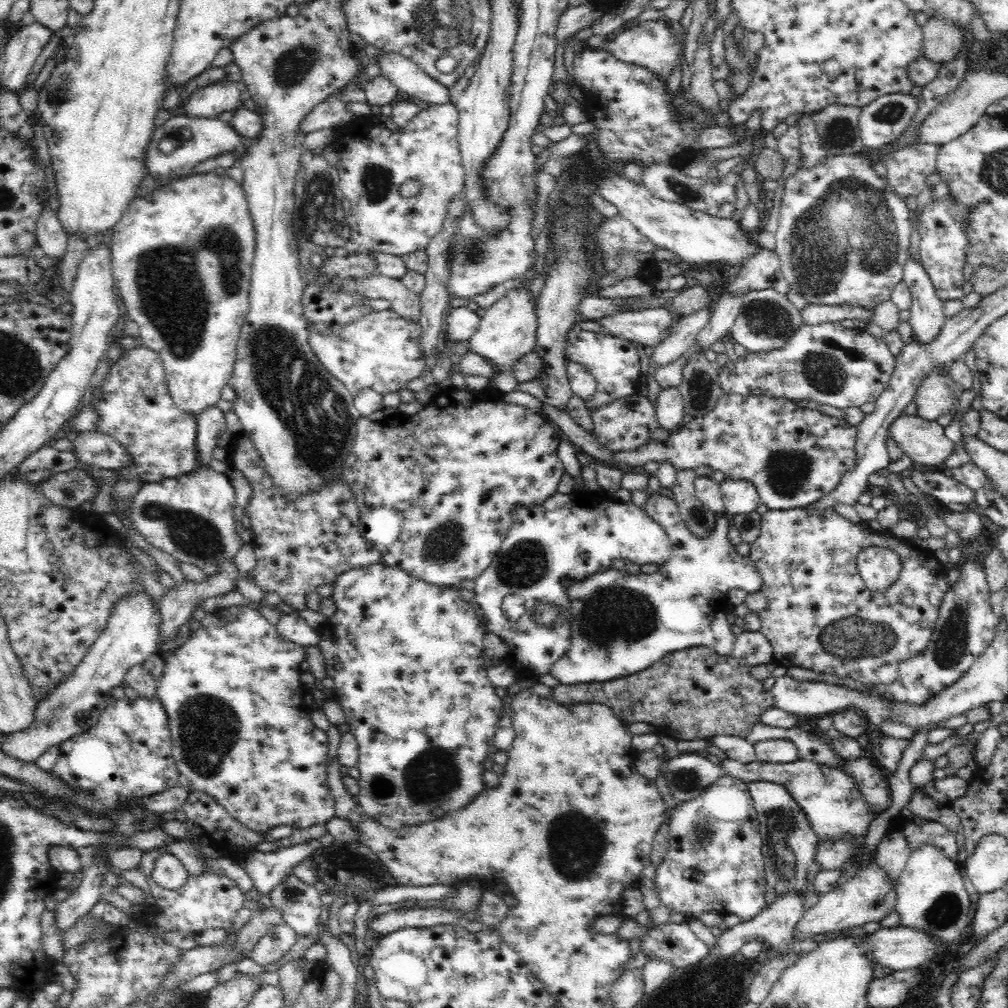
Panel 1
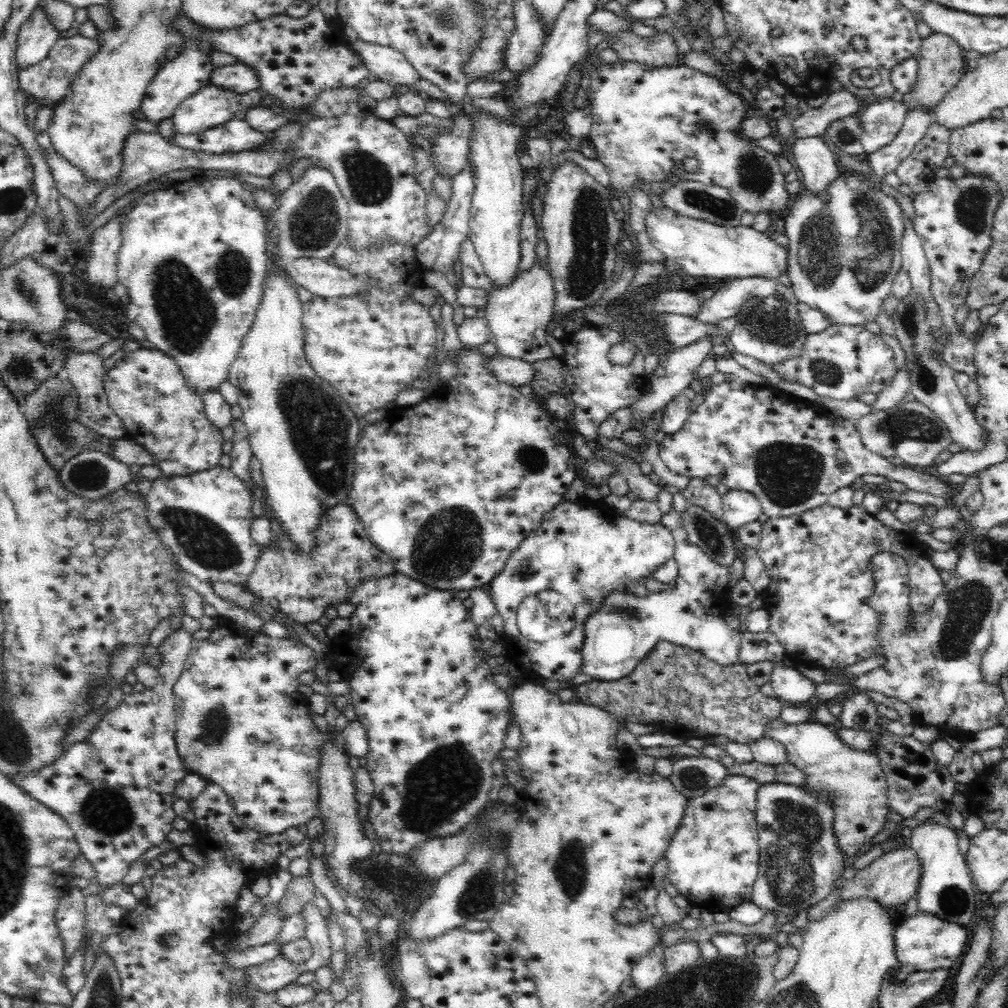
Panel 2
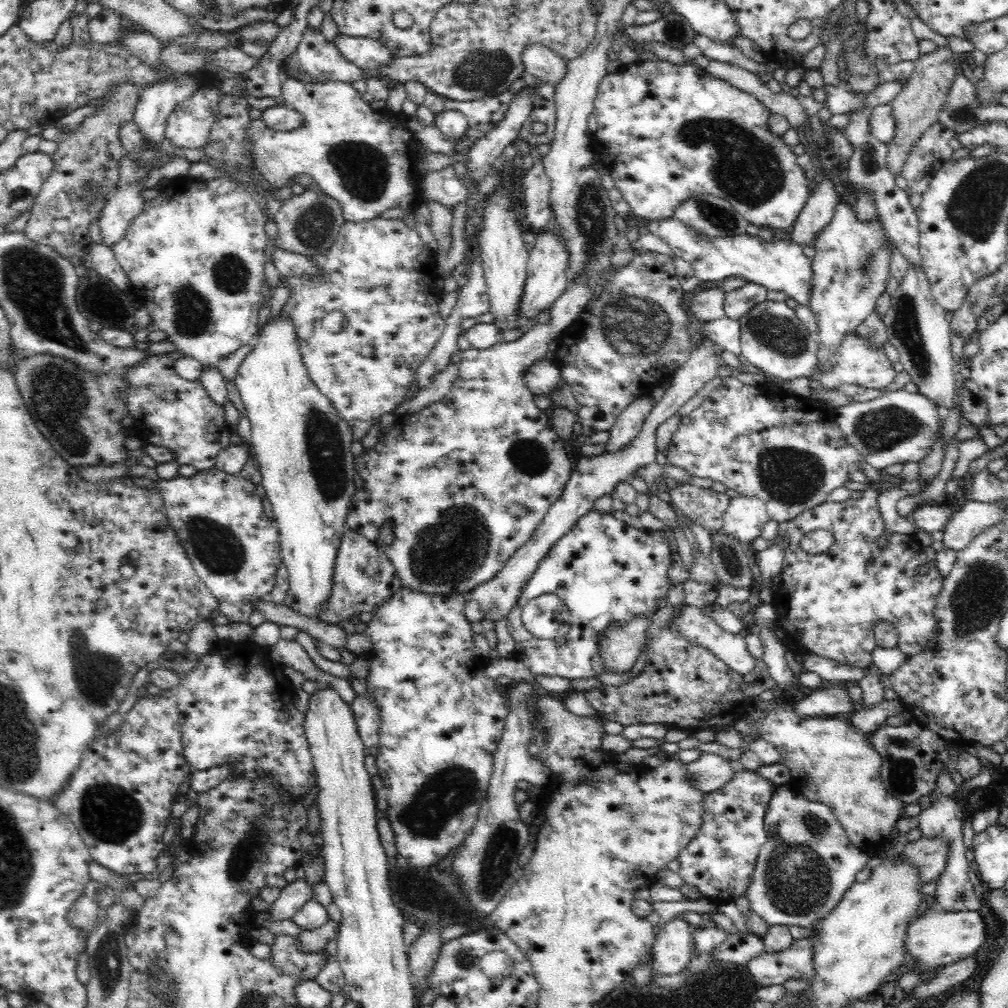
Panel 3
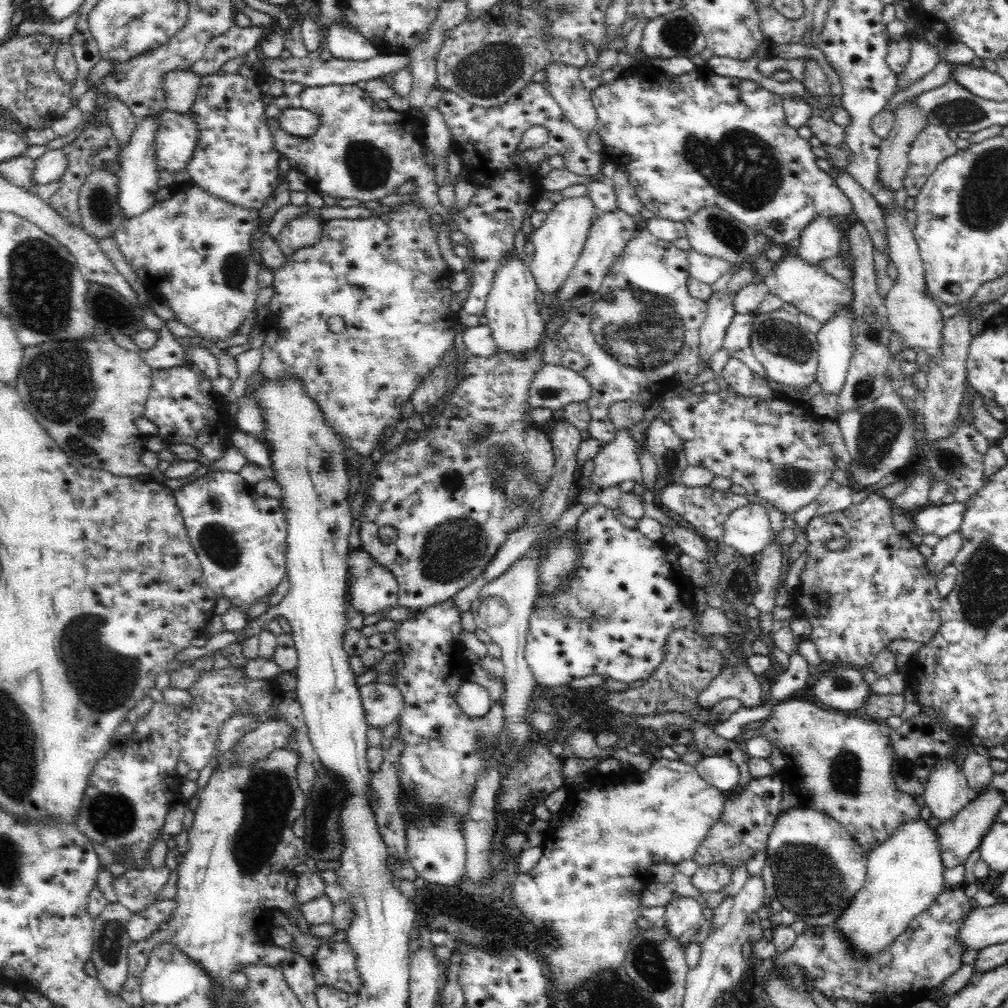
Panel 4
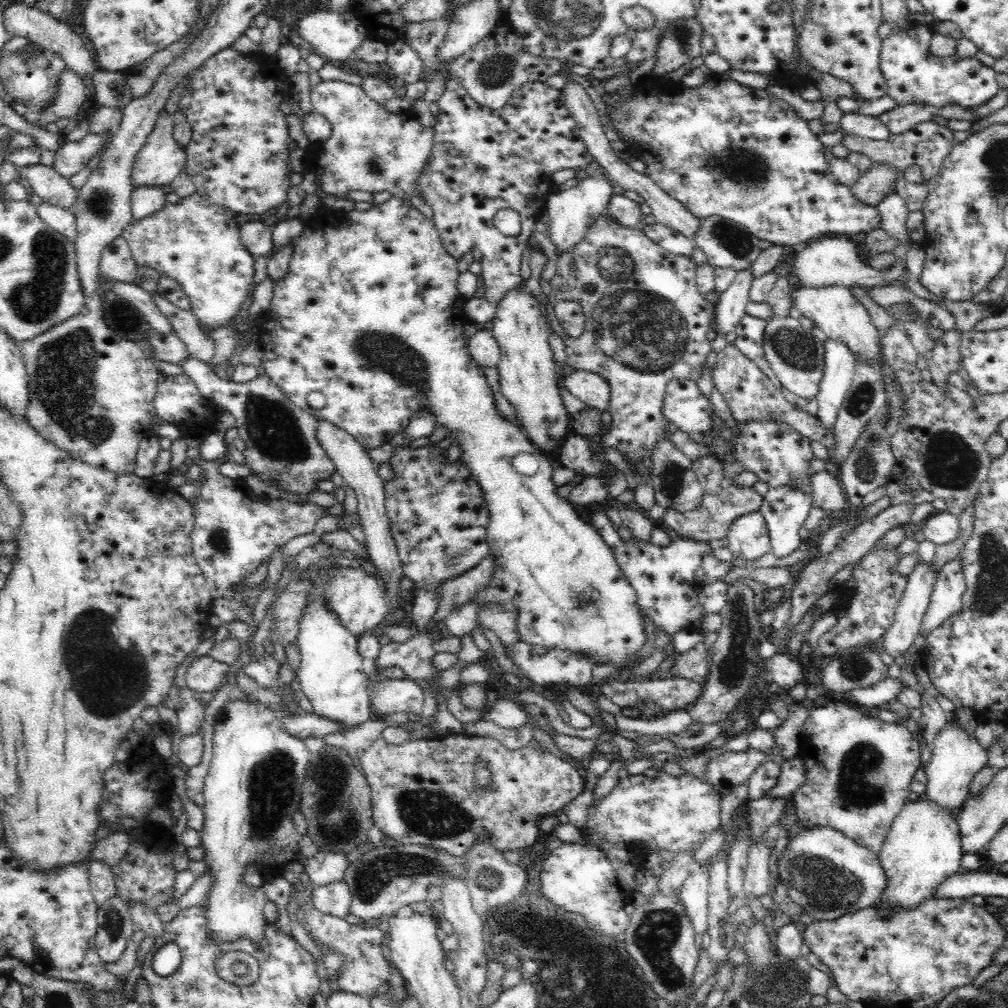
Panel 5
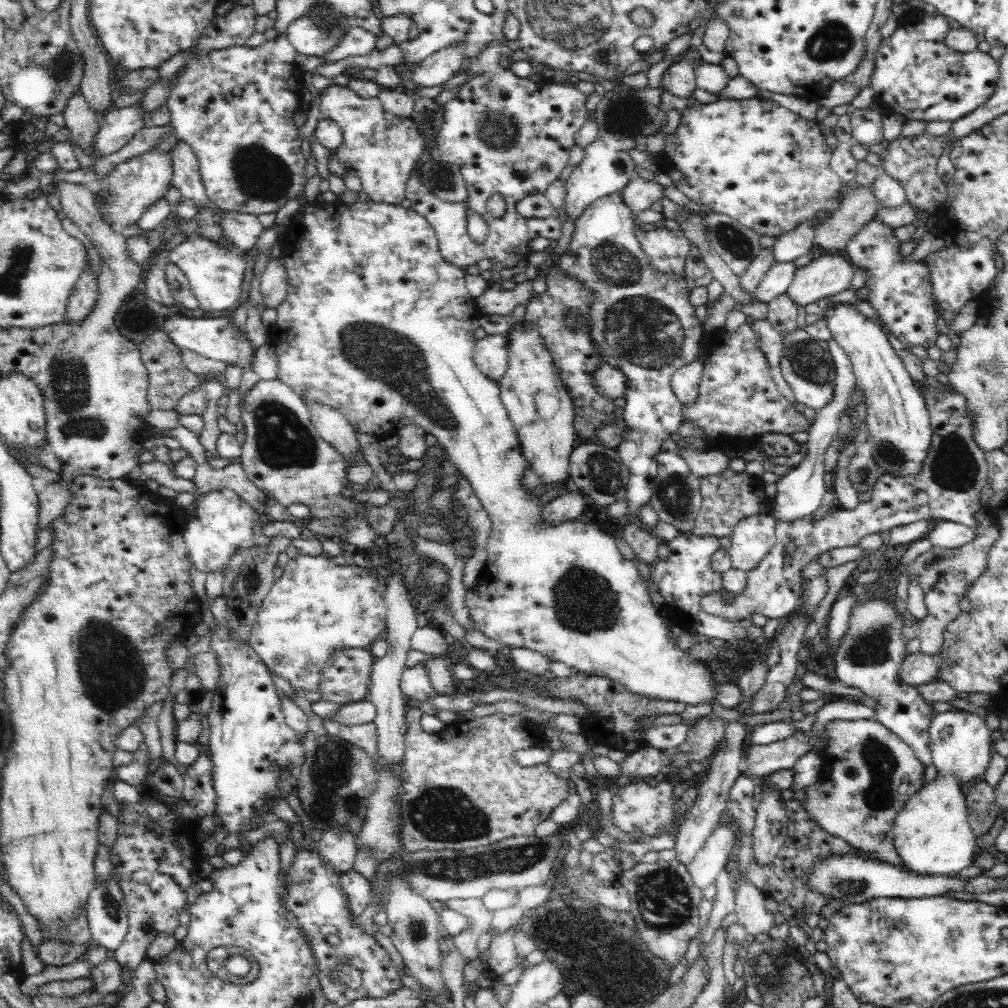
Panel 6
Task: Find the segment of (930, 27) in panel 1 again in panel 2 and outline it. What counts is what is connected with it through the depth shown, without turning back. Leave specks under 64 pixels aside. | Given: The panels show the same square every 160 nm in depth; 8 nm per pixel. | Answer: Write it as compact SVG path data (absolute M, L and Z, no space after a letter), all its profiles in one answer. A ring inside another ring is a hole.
M932 32L929 36L922 39L920 48L915 59L918 61L918 84L912 92L904 95L904 105L909 111L928 107L935 109L940 100L952 90L954 86L962 79L965 70L969 66L963 57L963 48L947 34Z

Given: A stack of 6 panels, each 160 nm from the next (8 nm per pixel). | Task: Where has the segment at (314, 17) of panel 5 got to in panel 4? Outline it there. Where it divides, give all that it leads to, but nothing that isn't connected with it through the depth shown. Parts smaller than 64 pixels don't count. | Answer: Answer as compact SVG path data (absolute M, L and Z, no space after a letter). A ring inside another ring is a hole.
M330 23L326 34L327 50L334 58L347 61L367 61L380 54L372 41L356 31L350 31Z

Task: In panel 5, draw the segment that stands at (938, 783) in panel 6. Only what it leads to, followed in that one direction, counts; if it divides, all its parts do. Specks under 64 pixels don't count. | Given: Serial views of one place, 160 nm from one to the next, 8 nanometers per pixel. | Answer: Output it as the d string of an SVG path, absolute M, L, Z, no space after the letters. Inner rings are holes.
M926 797L913 798L894 819L876 857L884 871L884 892L872 905L876 905L876 909L914 909L934 897L936 889L948 877L960 872L962 850L956 817L950 814L950 809Z

